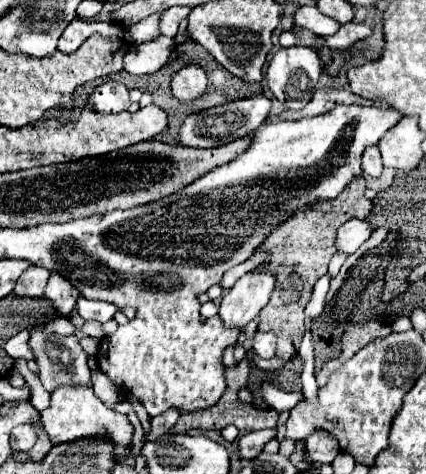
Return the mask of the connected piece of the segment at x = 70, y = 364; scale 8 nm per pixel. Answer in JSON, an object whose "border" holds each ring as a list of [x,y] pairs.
{"border":[[[43,324],[29,330],[29,348],[33,348],[35,362],[39,364],[39,378],[47,392],[53,392],[57,386],[71,386],[71,384],[91,384],[91,370],[87,366],[87,354],[79,346],[79,338],[75,334],[71,336],[59,336],[59,334],[45,334]]]}

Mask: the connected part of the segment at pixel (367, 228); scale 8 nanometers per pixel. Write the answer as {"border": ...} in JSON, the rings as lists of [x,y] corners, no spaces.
{"border":[[[349,220],[337,230],[337,252],[353,254],[369,236],[373,228],[365,220]]]}

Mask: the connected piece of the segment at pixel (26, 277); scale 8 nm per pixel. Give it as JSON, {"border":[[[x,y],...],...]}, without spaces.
{"border":[[[29,266],[17,280],[15,284],[15,294],[17,296],[29,296],[29,298],[41,298],[45,284],[49,280],[49,272],[41,266]]]}

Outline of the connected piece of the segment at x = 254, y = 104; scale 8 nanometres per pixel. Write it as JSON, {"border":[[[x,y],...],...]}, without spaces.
{"border":[[[255,94],[249,98],[239,98],[223,106],[215,106],[215,108],[191,114],[189,118],[185,118],[179,130],[179,140],[183,146],[193,146],[193,148],[213,148],[213,146],[233,142],[237,138],[251,134],[255,128],[259,128],[267,120],[269,108],[271,108],[271,100],[265,94]]]}

